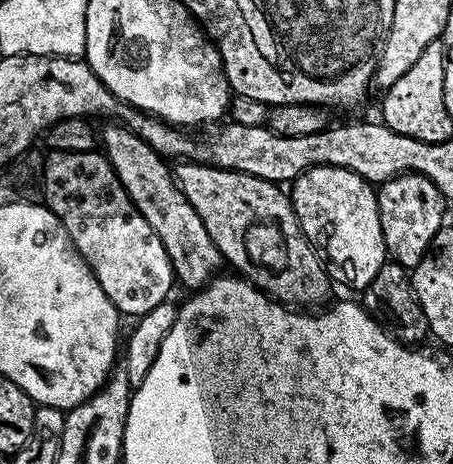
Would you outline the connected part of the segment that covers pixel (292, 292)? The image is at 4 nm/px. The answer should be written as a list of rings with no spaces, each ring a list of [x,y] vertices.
[[[195,160],[175,163],[172,171],[184,198],[200,214],[208,238],[216,242],[223,261],[231,264],[241,279],[249,280],[270,299],[287,306],[322,306],[331,299],[332,281],[327,265],[302,233],[289,195],[281,192],[275,181],[198,164]]]

